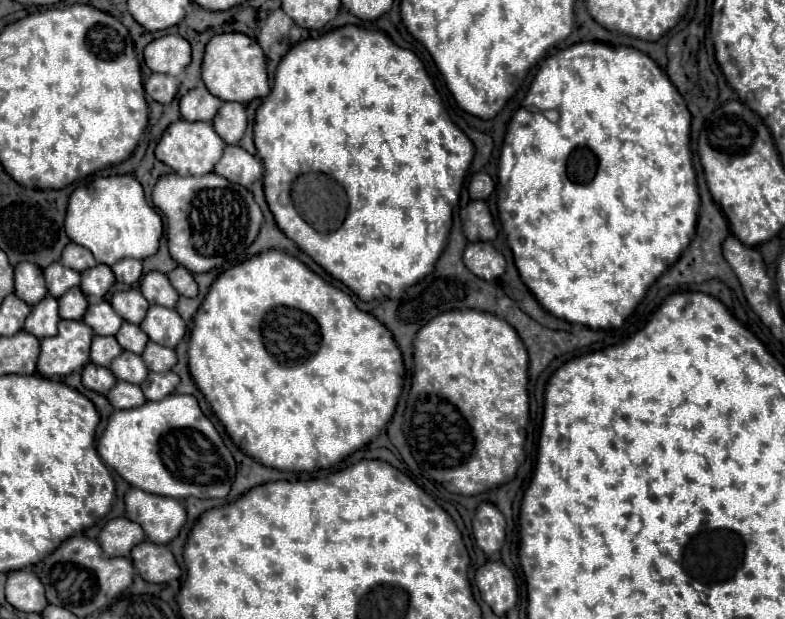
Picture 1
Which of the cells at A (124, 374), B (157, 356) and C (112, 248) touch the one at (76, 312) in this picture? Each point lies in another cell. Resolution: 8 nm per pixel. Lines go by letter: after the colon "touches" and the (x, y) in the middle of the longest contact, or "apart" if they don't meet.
A: apart
B: apart
C: apart

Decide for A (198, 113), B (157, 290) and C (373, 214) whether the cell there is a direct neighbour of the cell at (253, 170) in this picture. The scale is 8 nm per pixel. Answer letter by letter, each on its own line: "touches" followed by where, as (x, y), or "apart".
A: apart
B: apart
C: touches (262, 165)

